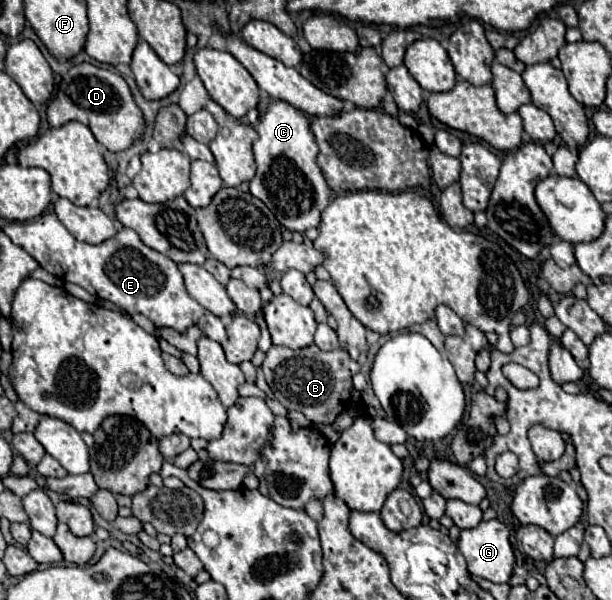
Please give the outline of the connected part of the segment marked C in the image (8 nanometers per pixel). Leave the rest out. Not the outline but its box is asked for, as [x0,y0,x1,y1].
[250,101,330,233]

